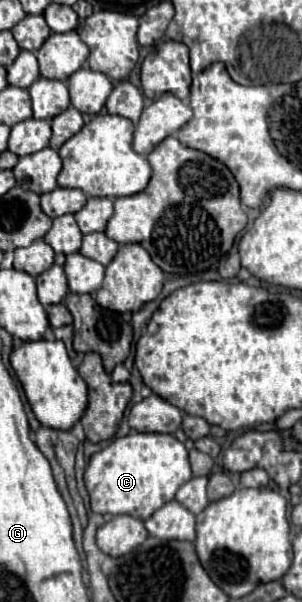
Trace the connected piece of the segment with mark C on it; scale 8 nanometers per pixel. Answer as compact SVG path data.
M138 433L114 439L108 447L94 453L84 473L90 493L90 507L102 515L132 515L148 519L164 503L172 501L178 487L192 479L188 449L168 433Z

